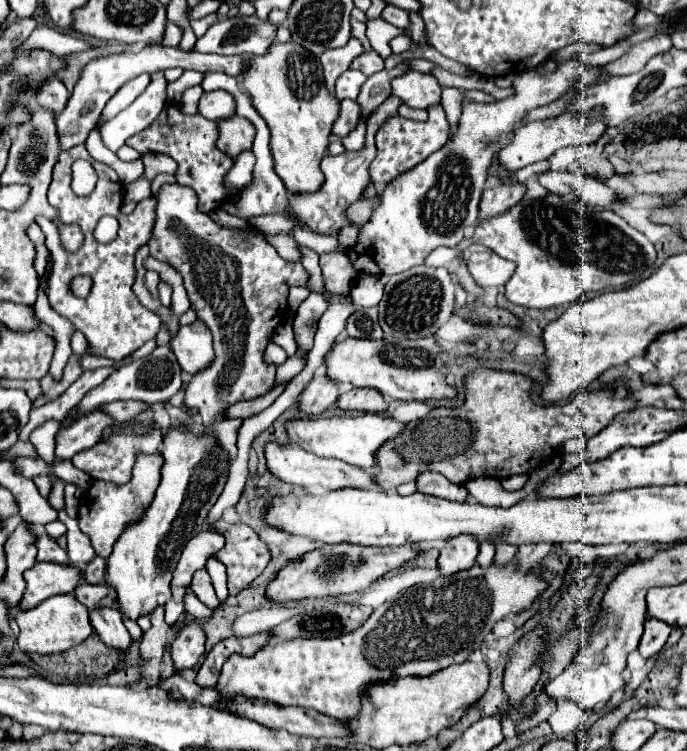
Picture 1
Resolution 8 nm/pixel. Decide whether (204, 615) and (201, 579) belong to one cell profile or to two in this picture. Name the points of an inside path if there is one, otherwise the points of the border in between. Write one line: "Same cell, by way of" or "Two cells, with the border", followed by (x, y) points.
Two cells, with the border (190, 587), (197, 595), (197, 598), (213, 611)

